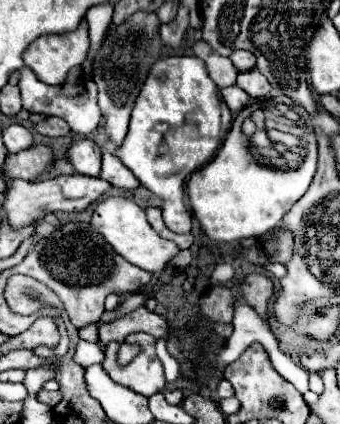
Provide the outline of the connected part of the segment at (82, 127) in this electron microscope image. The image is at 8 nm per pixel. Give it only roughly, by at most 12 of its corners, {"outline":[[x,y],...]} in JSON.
{"outline":[[23,66],[23,108],[63,118],[73,134],[97,128],[97,84],[49,86]]}

